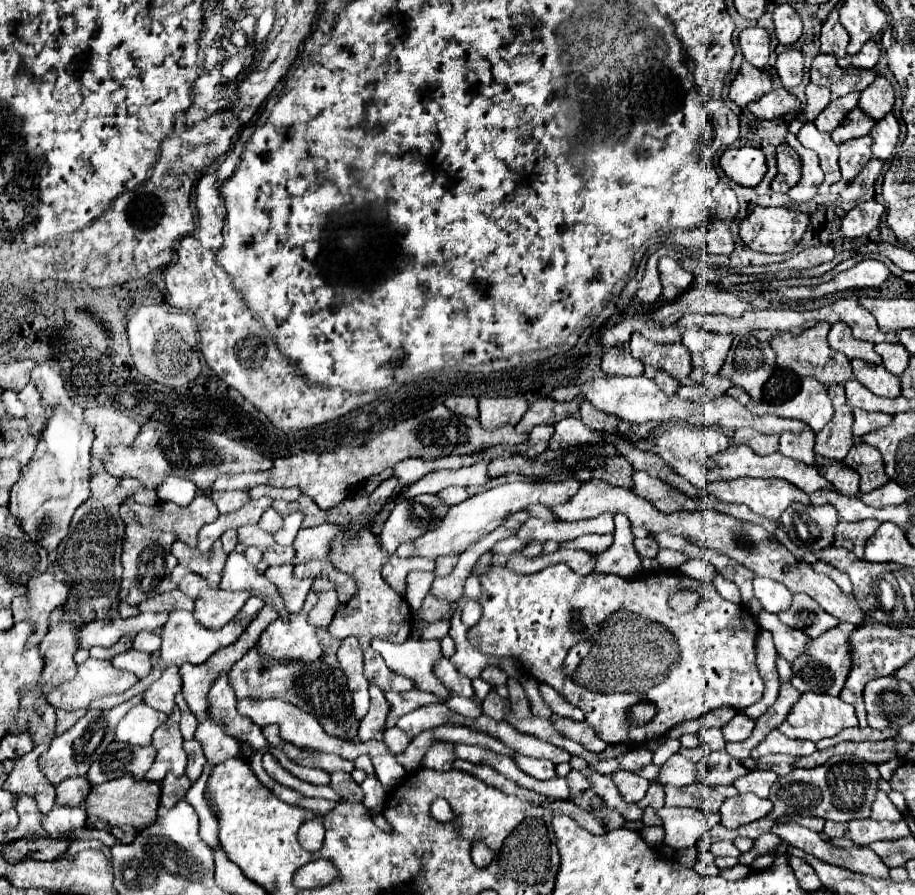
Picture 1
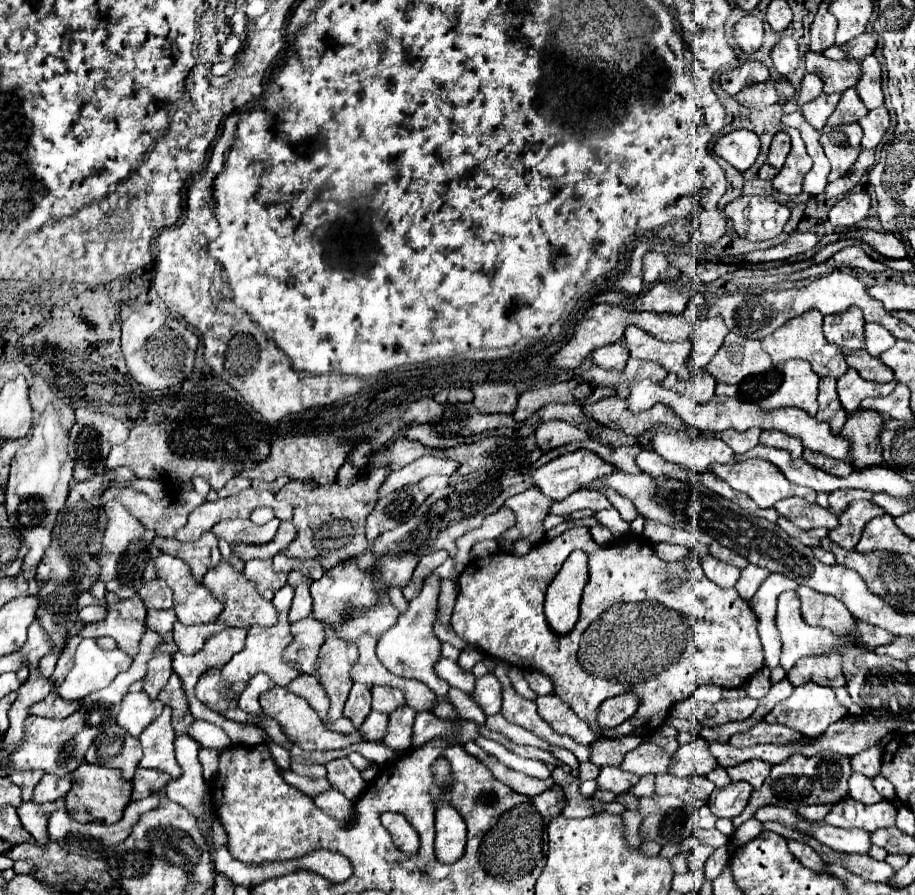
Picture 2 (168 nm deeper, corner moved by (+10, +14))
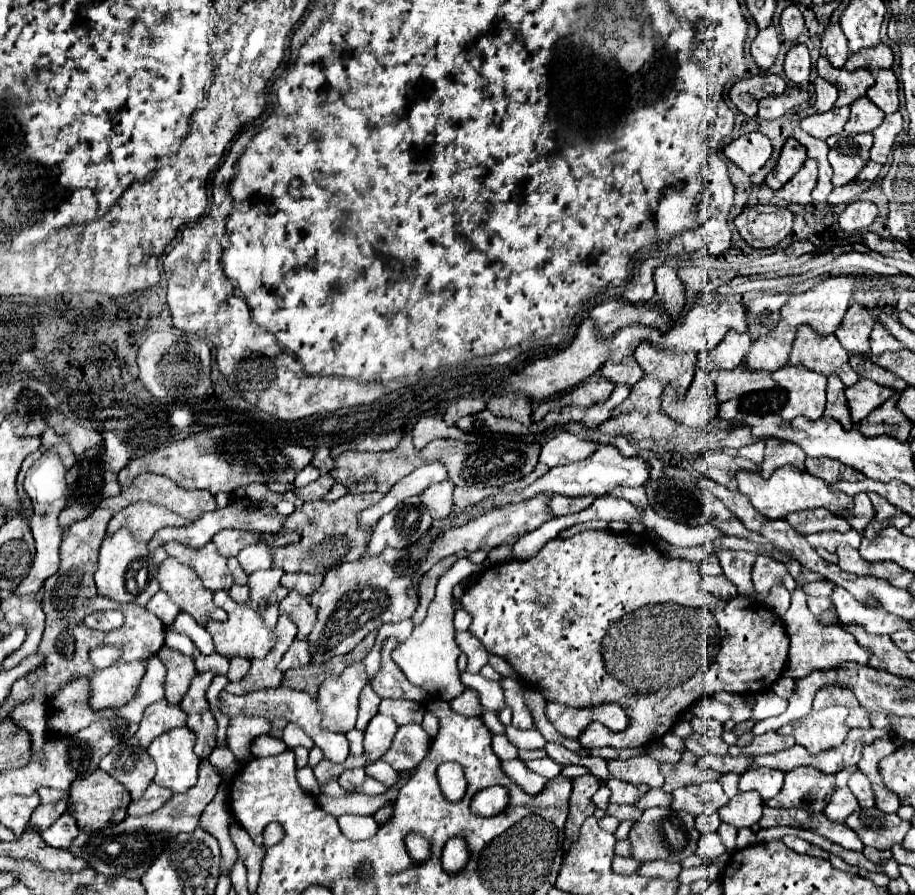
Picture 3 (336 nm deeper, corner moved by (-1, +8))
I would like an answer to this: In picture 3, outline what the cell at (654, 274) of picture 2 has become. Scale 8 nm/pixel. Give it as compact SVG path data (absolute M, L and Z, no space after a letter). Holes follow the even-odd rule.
M671 266L655 268L655 284L657 284L657 304L663 306L673 318L679 316L685 304L685 288L677 276L677 270Z

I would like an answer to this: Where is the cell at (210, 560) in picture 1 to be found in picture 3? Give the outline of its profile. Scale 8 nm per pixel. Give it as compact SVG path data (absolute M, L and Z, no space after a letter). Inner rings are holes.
M167 542L163 548L169 556L191 566L197 572L197 576L201 578L203 586L207 586L209 590L215 592L215 590L231 588L233 576L227 570L227 558L217 552L213 542L209 542L205 548L199 548L199 550L187 548L179 542Z

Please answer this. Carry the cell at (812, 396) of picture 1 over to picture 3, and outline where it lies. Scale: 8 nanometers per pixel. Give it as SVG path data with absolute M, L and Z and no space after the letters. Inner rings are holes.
M786 365L772 373L772 376L789 394L783 407L783 420L791 420L795 416L807 416L811 420L817 420L823 416L827 400L827 378L823 374L803 366Z

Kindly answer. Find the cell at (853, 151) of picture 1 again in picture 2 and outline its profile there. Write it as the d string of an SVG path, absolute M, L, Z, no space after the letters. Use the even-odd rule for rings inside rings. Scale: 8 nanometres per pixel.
M846 124L840 128L832 128L832 126L822 128L820 144L832 164L832 172L828 176L830 180L844 176L850 170L850 166L856 162L862 150L860 136L862 136L862 128L858 124Z

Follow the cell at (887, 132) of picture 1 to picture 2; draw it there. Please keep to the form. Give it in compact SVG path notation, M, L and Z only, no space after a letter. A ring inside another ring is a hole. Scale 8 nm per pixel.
M884 106L876 108L876 110L870 110L860 122L858 122L864 130L864 136L862 136L862 142L860 146L866 148L866 150L874 150L882 136L886 134L888 126L890 126L890 116L888 116L888 110Z

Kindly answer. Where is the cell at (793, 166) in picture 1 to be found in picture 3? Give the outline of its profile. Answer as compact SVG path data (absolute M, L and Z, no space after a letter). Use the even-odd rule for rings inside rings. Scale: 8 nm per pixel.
M789 138L781 150L781 158L771 174L767 174L765 184L771 190L781 188L793 174L799 172L803 162L807 160L807 150L803 150L803 144L795 142L795 138Z

